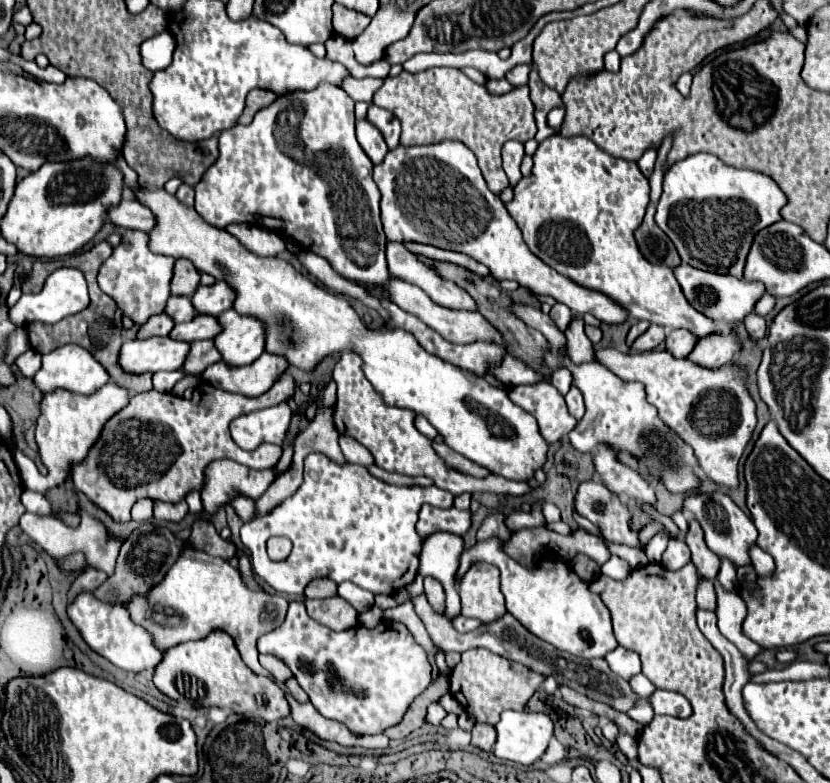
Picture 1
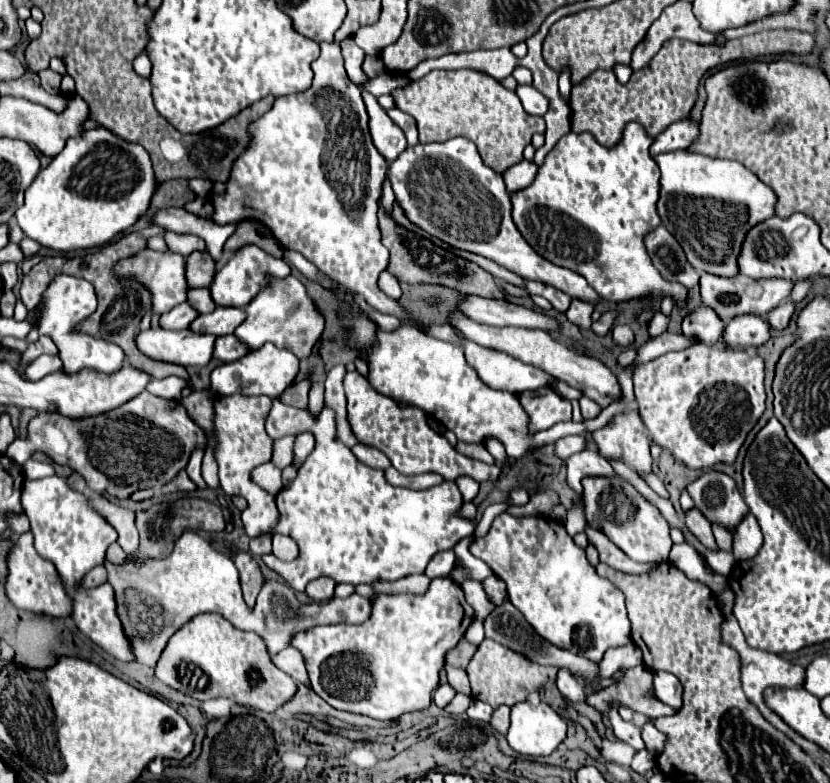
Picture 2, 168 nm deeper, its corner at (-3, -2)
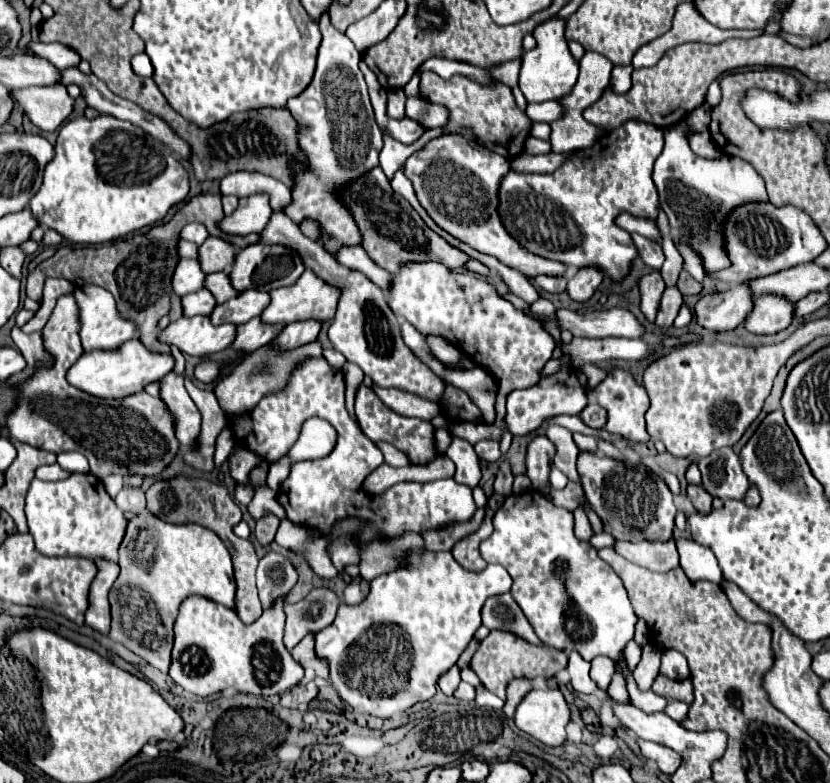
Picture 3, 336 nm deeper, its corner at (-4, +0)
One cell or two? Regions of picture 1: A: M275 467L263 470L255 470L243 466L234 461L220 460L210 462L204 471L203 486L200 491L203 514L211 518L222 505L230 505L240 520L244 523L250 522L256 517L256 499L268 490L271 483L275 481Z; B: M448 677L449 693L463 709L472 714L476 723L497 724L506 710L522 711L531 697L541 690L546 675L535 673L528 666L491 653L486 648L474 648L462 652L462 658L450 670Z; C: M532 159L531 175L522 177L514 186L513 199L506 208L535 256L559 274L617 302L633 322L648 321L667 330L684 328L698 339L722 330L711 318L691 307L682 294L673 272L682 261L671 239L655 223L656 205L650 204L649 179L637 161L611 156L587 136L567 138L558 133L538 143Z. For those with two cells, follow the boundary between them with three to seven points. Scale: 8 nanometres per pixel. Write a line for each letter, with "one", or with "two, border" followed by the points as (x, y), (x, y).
A: two, border (255, 499), (238, 493), (229, 502), (230, 504)
B: one
C: two, border (650, 204), (633, 232), (635, 243), (640, 253), (649, 261), (667, 265), (672, 269)

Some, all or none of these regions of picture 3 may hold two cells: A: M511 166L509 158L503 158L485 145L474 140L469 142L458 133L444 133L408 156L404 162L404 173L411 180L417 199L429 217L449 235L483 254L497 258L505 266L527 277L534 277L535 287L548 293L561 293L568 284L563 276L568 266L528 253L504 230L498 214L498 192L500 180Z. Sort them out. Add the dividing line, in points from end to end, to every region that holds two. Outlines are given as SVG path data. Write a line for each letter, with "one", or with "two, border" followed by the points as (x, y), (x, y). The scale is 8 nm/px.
A: two, border (562, 275), (539, 273), (534, 277)

